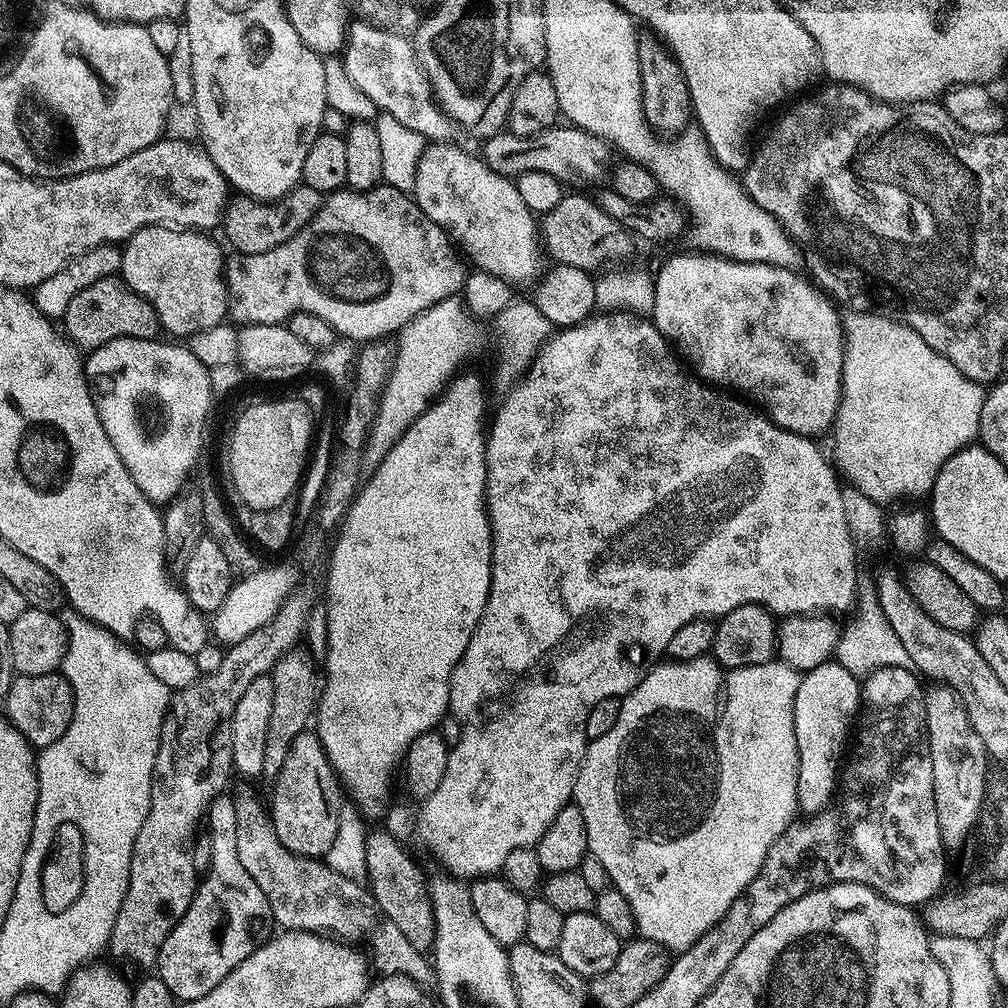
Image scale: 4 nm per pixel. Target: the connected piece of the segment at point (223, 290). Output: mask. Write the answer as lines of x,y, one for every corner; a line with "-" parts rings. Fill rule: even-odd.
151,224
134,233
123,245
119,275
129,288
154,306
161,329
172,335
169,337
187,338
198,330
210,330
210,326
225,323
228,316
226,256
208,236
211,235
200,230
177,230
167,224

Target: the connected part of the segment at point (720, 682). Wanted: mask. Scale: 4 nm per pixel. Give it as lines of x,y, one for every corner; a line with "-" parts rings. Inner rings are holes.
711,655
693,660
673,660
657,663
642,682
620,700
618,722
602,738
585,747
584,761
580,763
574,803
582,810
586,821
589,853
606,866
611,887
626,894
630,910
634,910
637,933
643,939
657,940
659,944
679,954
690,947
706,930
710,930
724,917
726,910
750,886
758,874
770,846
788,828
798,812
798,742
794,738
794,698
798,676
796,669
783,662
751,664
745,668
725,670

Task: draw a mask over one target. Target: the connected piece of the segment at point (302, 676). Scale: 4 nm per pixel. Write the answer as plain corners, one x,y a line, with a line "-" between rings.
301,650
288,652
271,670
274,682
274,710
270,714
270,727
266,729
266,751
262,753
264,776
275,778
290,754
290,742
298,738
313,723
318,703
318,664

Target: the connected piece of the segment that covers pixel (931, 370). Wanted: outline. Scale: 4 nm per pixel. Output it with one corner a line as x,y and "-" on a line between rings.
876,310
864,311
868,312
852,312
848,317
845,315
842,320
844,327
844,380
840,383
840,405
836,410
836,419
830,429
830,437
832,436
833,440
832,448
836,451
834,464
839,475
845,481
848,479
848,484
864,494
866,498
872,499
878,505
889,506
888,504
894,503
895,500
916,500
919,496
927,497
932,491
942,466
948,459
969,447
979,437
980,415
986,388
985,385
976,384
970,378
966,378
966,374
962,374
962,370
958,370
958,366
954,366
954,362
942,358
942,354
938,354
930,346
926,346
926,342
922,342
920,335
909,324

